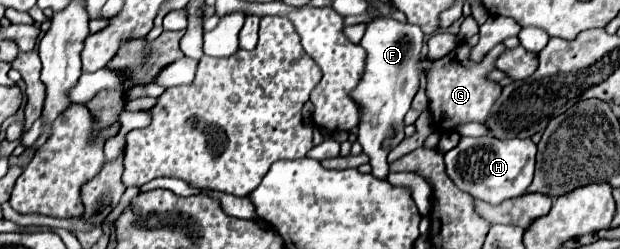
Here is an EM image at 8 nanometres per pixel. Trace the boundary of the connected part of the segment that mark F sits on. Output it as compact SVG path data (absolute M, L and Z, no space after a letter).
M376 18L368 24L362 38L362 48L366 50L366 68L358 86L350 92L350 98L360 108L358 122L358 142L370 156L372 174L376 178L386 178L388 174L388 152L404 140L404 116L420 90L420 62L424 34L414 24L402 24L394 18Z

